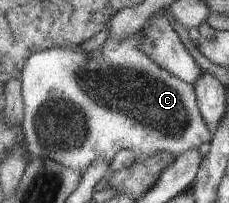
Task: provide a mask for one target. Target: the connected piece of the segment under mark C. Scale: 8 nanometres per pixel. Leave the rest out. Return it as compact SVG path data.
M141 30L137 32L129 32L127 38L117 38L117 36L107 36L105 42L103 42L101 49L93 49L86 44L81 49L78 46L63 46L63 48L47 48L31 54L25 60L22 68L22 74L19 78L21 82L21 95L23 100L23 121L21 127L23 130L23 139L26 145L26 150L33 158L47 158L63 168L69 168L69 170L81 170L85 172L87 166L94 160L101 158L103 161L111 161L114 155L122 149L129 149L134 155L143 154L143 156L151 156L155 152L169 152L171 155L179 155L181 152L187 152L187 150L197 149L200 144L210 143L212 140L211 131L205 126L199 110L196 104L195 90L191 84L186 84L169 74L167 70L159 68L153 60L149 60L139 48L139 36L141 36Z

